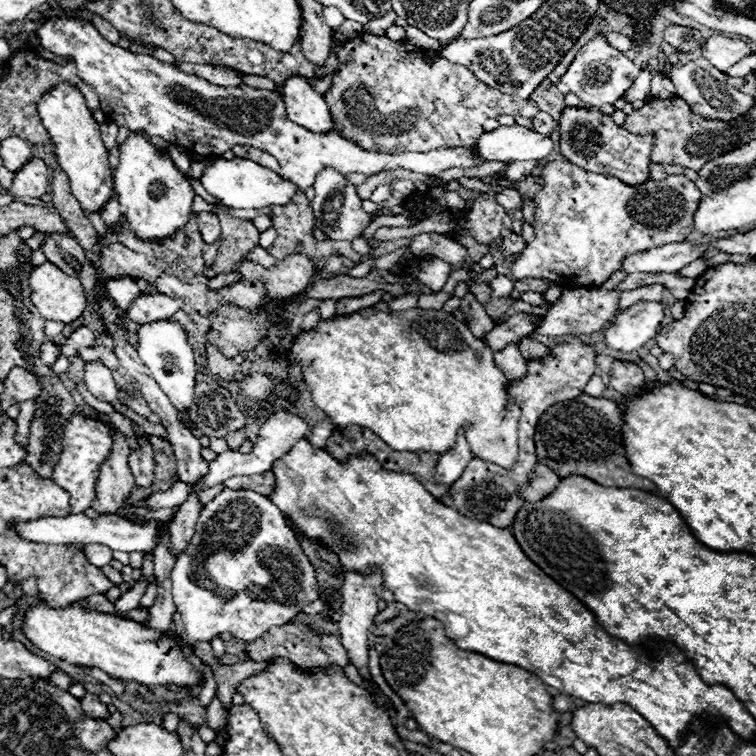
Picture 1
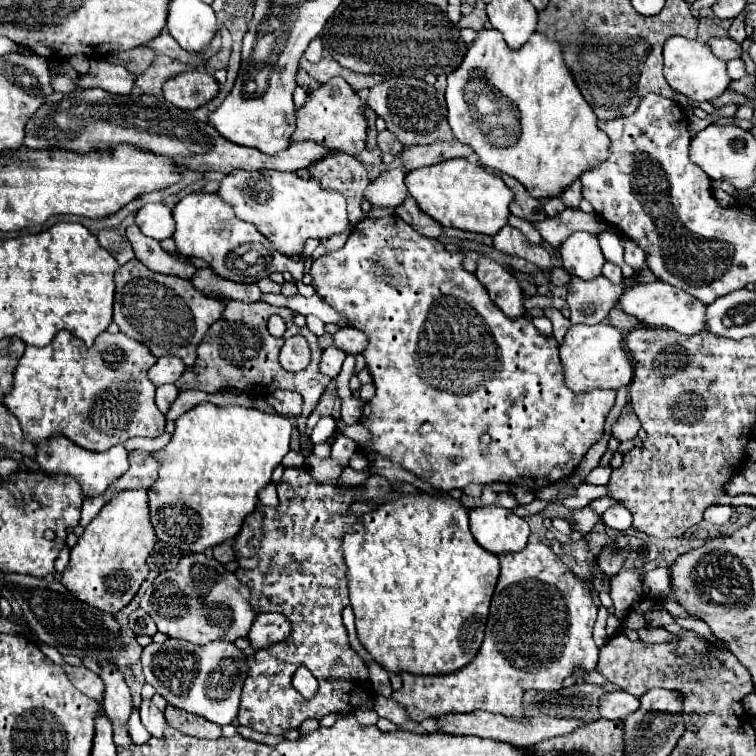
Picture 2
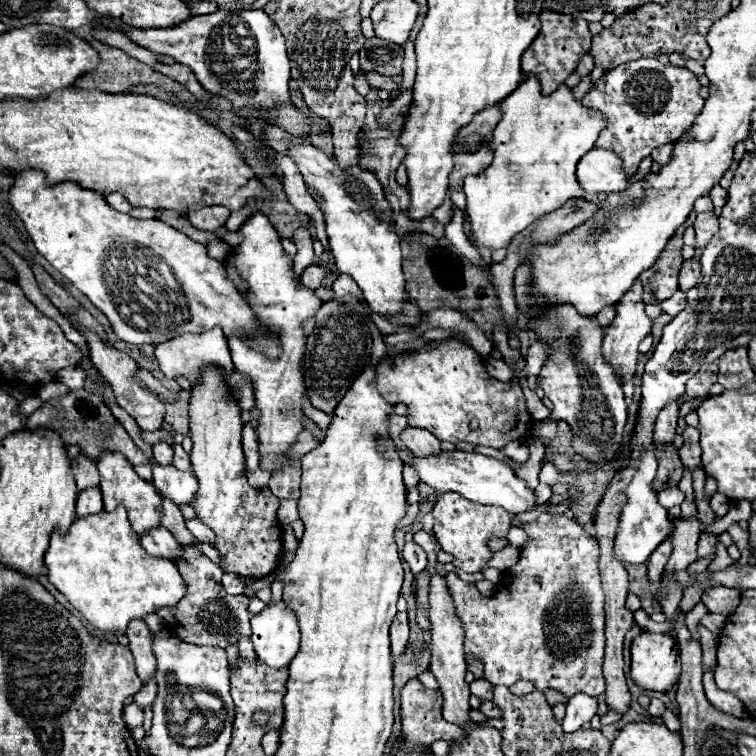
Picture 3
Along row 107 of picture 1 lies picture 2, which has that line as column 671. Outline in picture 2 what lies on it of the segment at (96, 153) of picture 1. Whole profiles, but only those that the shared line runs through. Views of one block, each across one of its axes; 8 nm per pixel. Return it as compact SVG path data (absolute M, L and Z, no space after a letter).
M674 36L674 38L668 38L664 44L664 78L676 92L696 102L712 100L724 94L732 82L726 72L728 72L726 62L716 58L712 50L708 50L708 44L700 40L686 40L684 36Z

